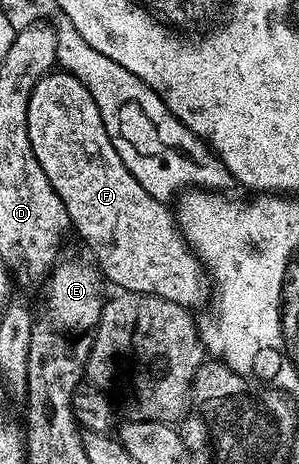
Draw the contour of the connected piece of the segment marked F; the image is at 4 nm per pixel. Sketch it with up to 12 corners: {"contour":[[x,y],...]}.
{"contour":[[51,69],[28,141],[107,284],[195,309],[212,280]]}

